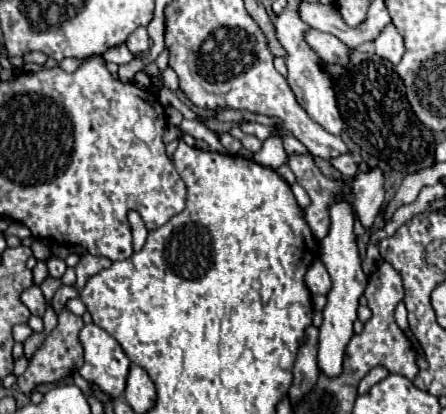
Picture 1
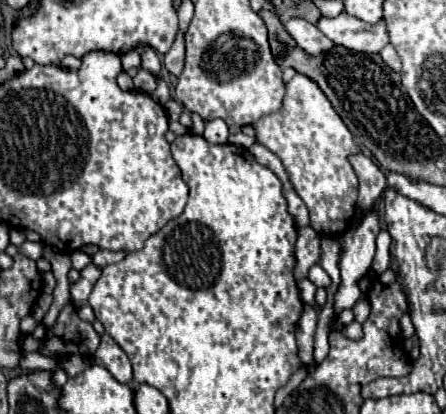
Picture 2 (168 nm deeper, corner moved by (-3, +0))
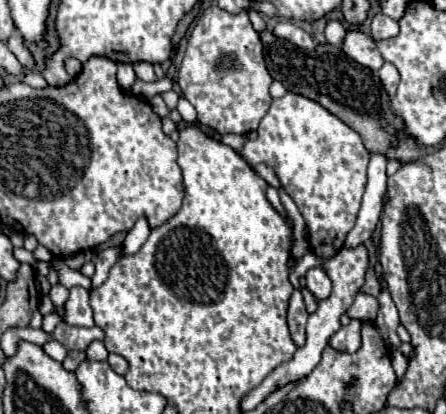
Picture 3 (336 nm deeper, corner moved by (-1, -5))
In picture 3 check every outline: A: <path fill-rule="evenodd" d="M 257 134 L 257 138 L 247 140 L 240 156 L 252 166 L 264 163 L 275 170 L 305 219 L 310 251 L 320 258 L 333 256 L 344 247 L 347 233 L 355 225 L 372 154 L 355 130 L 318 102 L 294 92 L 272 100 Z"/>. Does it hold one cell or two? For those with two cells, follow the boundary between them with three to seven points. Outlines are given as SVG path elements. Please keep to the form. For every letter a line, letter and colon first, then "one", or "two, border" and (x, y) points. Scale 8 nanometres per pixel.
A: one

